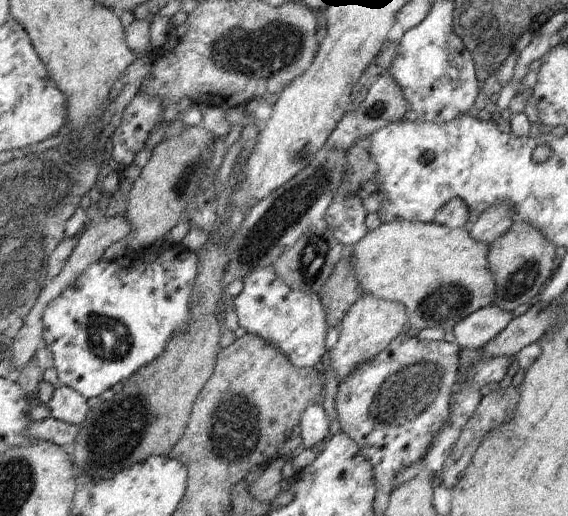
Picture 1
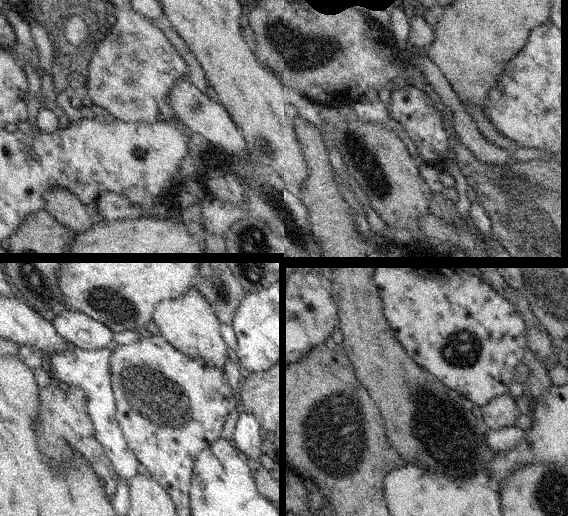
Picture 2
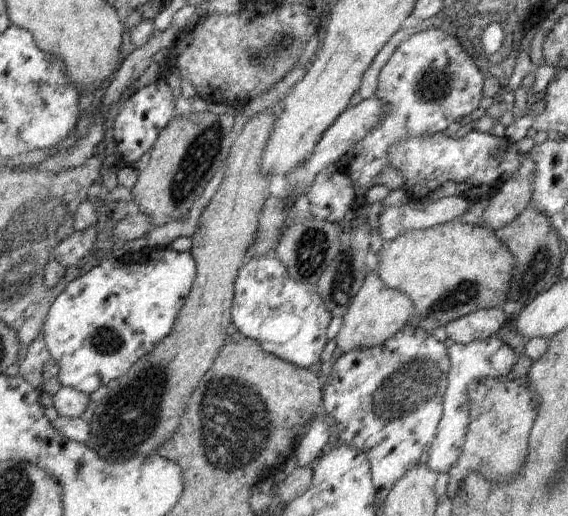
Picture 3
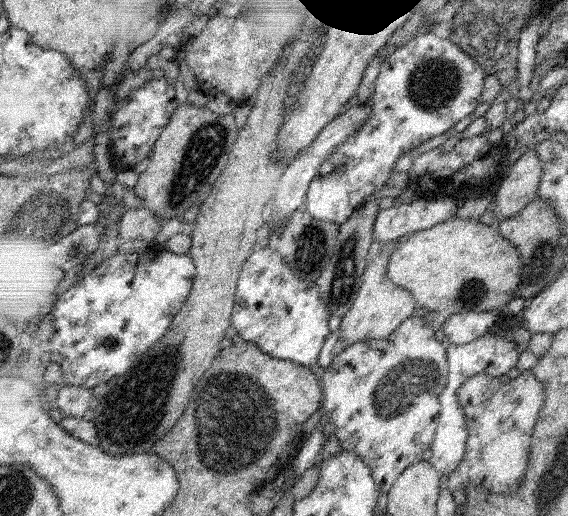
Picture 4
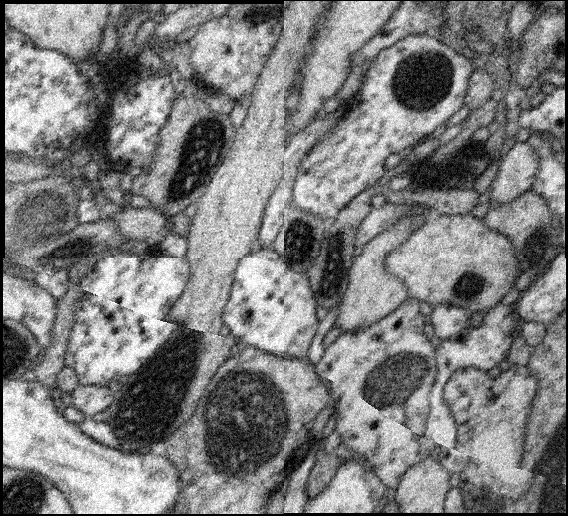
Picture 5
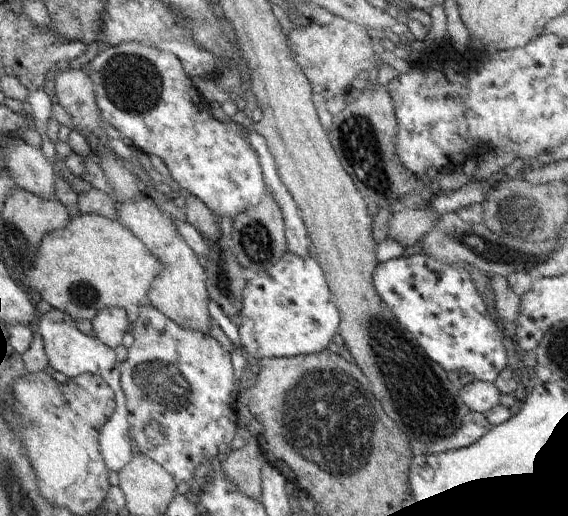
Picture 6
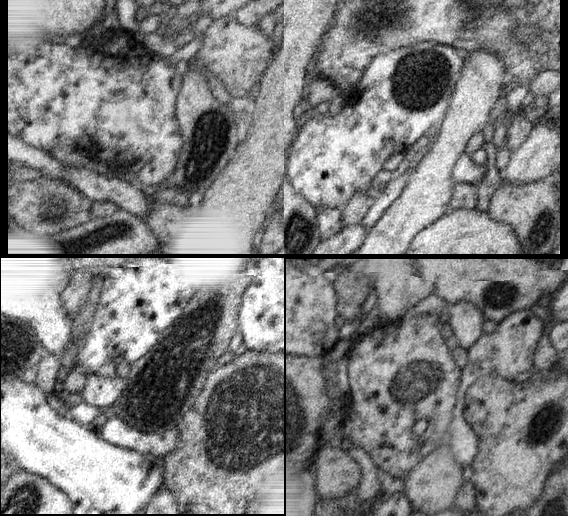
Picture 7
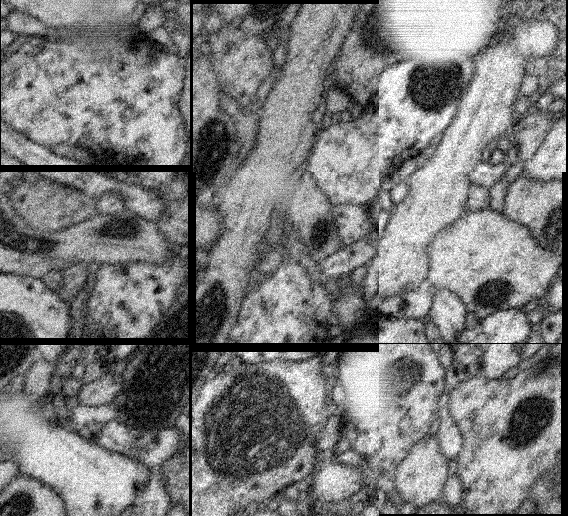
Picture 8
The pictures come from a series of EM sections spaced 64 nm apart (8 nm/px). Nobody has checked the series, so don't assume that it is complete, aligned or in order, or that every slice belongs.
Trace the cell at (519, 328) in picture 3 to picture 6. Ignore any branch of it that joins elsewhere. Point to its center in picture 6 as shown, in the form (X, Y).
(5, 298)

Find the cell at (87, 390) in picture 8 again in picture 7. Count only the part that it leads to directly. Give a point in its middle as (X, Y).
(101, 392)

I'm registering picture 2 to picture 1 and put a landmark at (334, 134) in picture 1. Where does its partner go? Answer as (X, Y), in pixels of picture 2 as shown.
(232, 129)

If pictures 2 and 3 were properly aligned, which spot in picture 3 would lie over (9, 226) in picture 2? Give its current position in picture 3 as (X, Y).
(557, 231)

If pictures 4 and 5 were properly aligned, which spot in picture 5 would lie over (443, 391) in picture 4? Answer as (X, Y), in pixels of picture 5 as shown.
(433, 385)

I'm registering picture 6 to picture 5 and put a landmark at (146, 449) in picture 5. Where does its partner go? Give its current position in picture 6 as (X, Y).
(432, 448)

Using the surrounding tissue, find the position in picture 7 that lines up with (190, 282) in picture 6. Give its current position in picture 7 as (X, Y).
(387, 283)

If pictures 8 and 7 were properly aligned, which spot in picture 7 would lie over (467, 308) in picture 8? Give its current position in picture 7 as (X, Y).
(483, 310)

